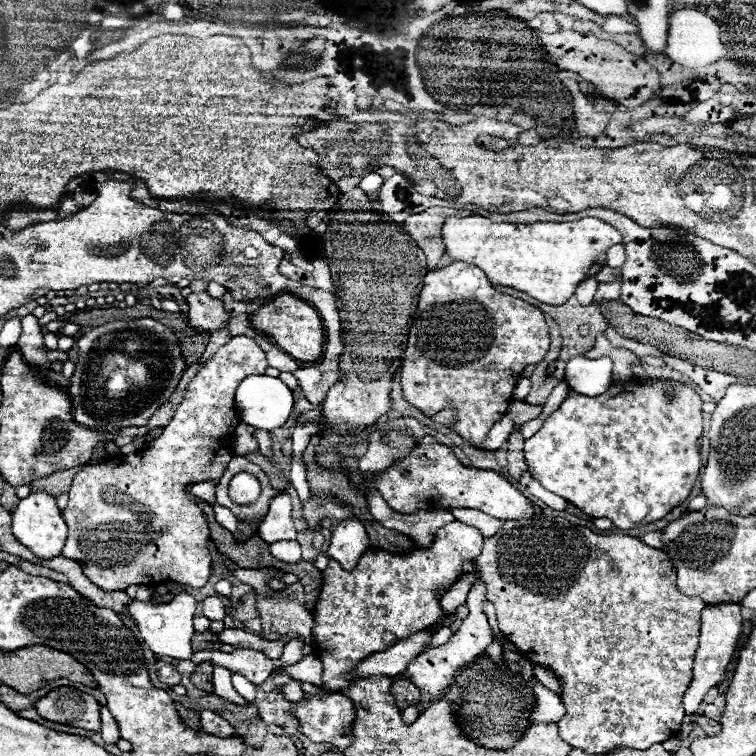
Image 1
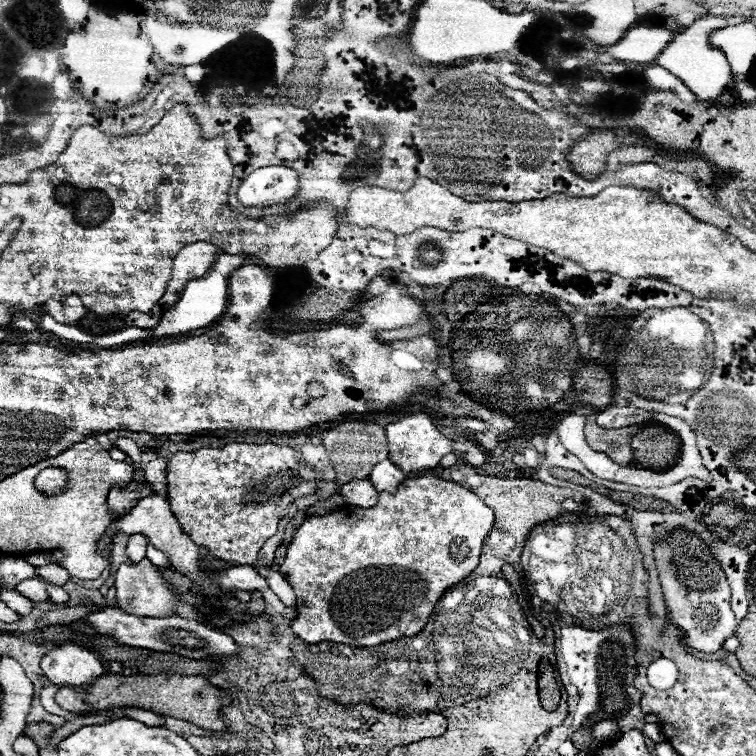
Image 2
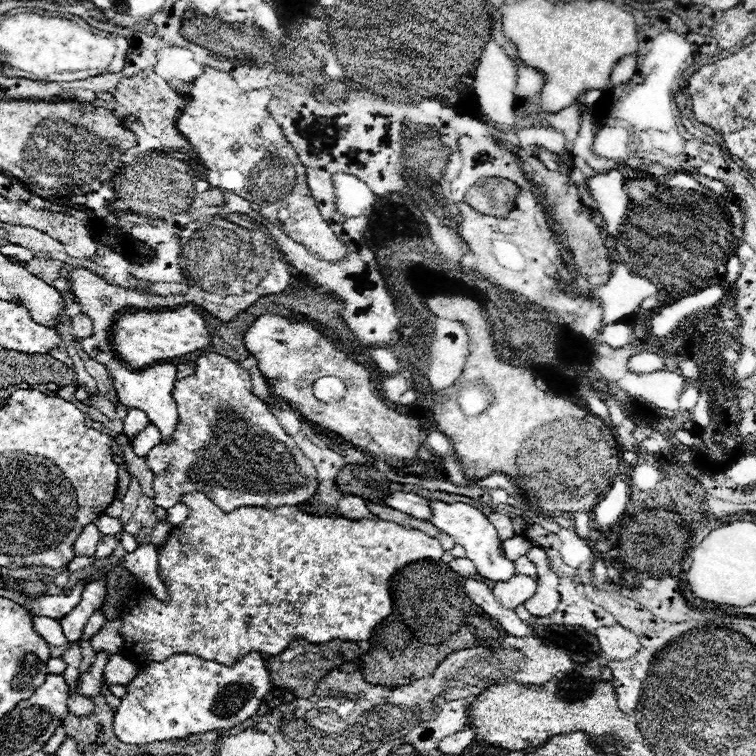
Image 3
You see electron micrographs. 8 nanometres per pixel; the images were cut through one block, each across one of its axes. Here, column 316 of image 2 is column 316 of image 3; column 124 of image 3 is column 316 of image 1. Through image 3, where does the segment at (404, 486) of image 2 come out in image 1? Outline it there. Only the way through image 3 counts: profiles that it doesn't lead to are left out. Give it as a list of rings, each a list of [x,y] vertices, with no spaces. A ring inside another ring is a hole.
[[[454,520],[436,532],[432,546],[412,548],[408,554],[368,548],[350,572],[330,558],[328,568],[322,572],[324,584],[316,600],[312,628],[312,638],[316,640],[314,654],[324,664],[322,688],[330,692],[350,688],[356,682],[352,672],[360,660],[440,620],[438,592],[448,590],[460,578],[464,560],[476,560],[482,542],[484,538],[476,528]]]

